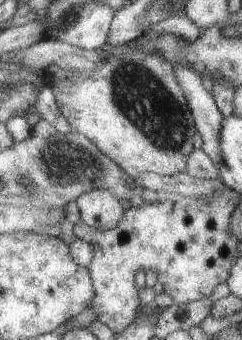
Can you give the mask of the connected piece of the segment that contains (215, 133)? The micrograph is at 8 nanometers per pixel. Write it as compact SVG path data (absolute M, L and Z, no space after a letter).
M177 64L174 68L204 141L202 148L219 166L224 161L221 156L221 128L226 116L221 112L212 92L205 88L203 78L195 68L187 64Z

